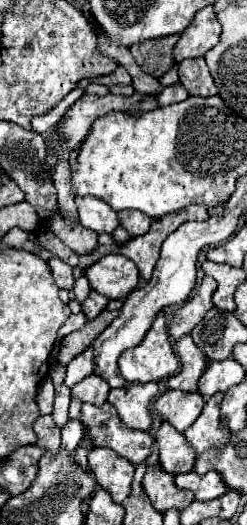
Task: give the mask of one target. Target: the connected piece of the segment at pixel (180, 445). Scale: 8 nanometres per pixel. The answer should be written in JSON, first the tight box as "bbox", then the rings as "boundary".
{"bbox":[156,424,194,476],"boundary":[[[162,424],[158,434],[156,434],[156,442],[160,448],[160,456],[158,456],[158,464],[164,472],[176,476],[176,474],[186,474],[192,472],[194,466],[194,450],[190,450],[190,444],[186,442],[186,438],[182,434],[178,434],[170,424]]]}

